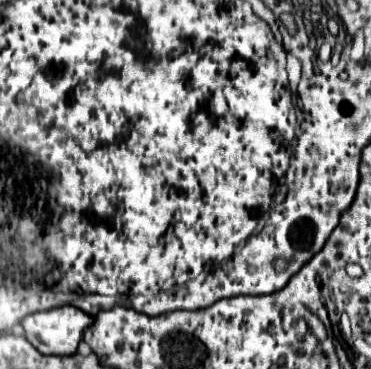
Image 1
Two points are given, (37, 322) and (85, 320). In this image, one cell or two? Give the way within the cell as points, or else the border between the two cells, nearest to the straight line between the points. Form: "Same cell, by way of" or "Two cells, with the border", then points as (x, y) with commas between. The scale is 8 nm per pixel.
Same cell, by way of (61, 322)

